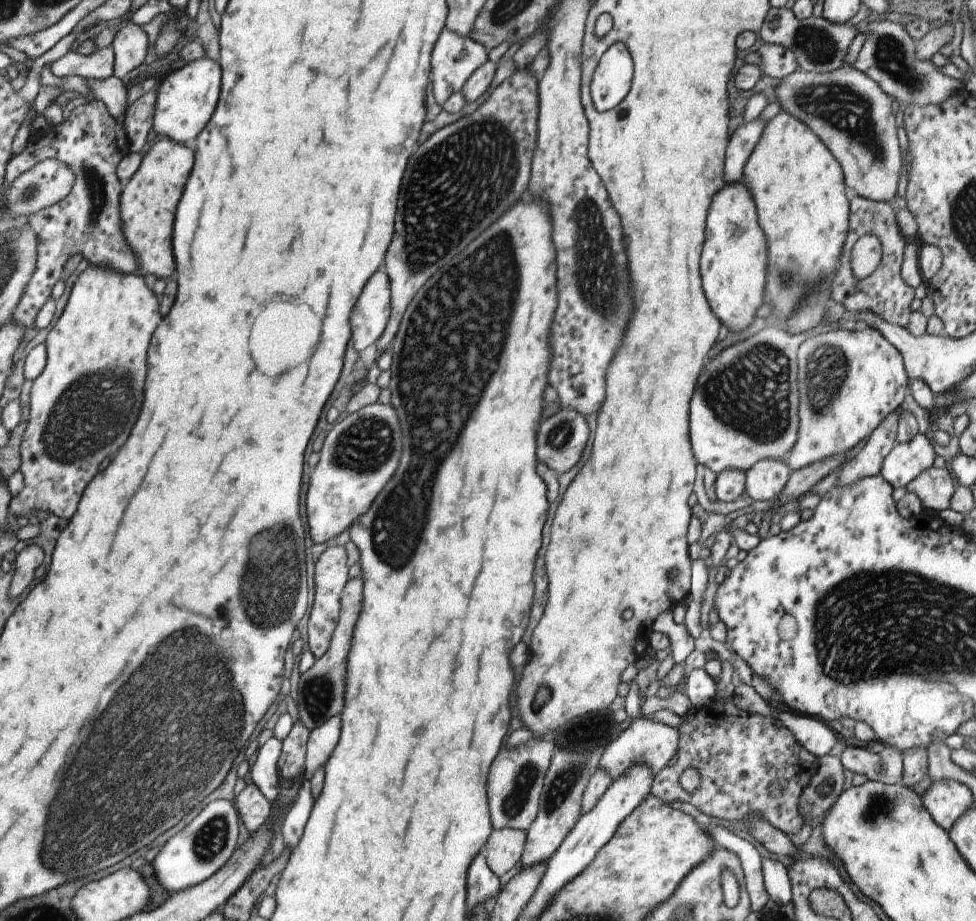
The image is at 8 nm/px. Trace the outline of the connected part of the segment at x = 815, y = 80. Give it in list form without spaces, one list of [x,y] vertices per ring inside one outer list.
[[[843,65],[826,73],[808,73],[797,68],[775,85],[774,95],[781,110],[787,111],[807,126],[835,157],[841,167],[847,188],[855,190],[857,196],[870,201],[891,200],[896,194],[897,178],[901,168],[899,142],[891,114],[892,100],[871,80],[871,77],[849,65]]]

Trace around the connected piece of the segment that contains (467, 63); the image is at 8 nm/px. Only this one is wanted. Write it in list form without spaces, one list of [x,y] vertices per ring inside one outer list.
[[[444,26],[430,52],[430,69],[428,73],[435,102],[441,106],[443,101],[447,100],[451,93],[459,91],[467,77],[471,76],[473,71],[487,60],[487,50],[481,44],[467,36],[456,35]]]

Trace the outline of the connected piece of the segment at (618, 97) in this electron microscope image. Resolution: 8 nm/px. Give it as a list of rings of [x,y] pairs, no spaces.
[[[615,41],[603,51],[591,77],[589,93],[595,110],[606,111],[619,104],[629,92],[632,79],[632,58],[621,41]]]

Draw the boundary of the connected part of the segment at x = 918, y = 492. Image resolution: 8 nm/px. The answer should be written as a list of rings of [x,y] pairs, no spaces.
[[[932,465],[922,470],[904,489],[917,496],[923,511],[940,511],[950,508],[950,498],[953,494],[953,480],[945,467]]]

